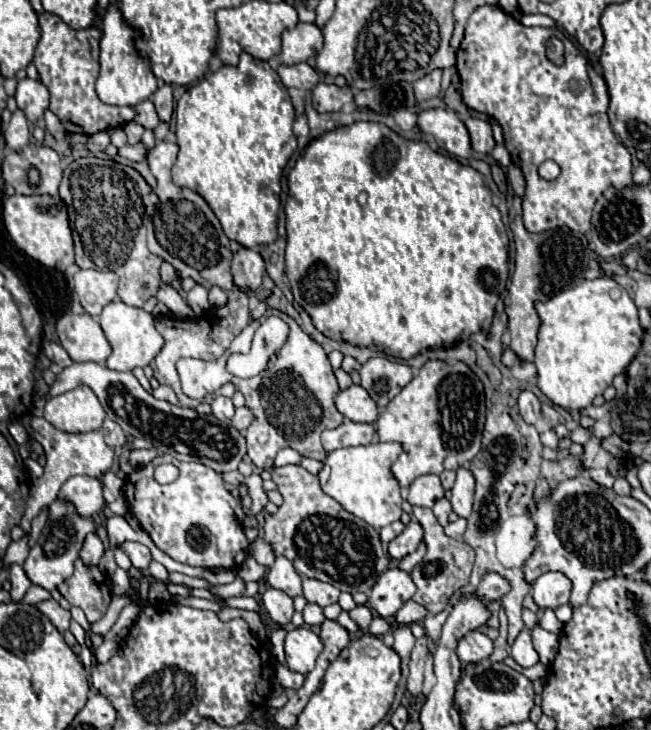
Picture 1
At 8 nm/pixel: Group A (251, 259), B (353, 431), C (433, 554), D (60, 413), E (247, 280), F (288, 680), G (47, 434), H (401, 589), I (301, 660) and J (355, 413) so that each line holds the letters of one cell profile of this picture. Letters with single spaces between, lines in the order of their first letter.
A E
B
C
D
F
G
H
I
J

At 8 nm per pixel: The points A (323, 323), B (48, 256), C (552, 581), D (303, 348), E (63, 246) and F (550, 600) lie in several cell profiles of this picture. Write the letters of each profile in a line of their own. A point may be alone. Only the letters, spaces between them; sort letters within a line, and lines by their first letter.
A
B E
C F
D

